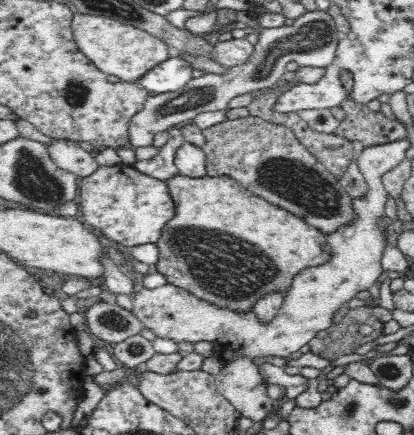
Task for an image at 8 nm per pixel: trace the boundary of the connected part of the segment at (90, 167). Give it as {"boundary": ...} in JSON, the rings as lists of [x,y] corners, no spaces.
{"boundary":[[[54,139],[46,146],[50,158],[60,170],[86,177],[99,169],[95,152],[88,153],[88,151],[84,151],[78,142]]]}

